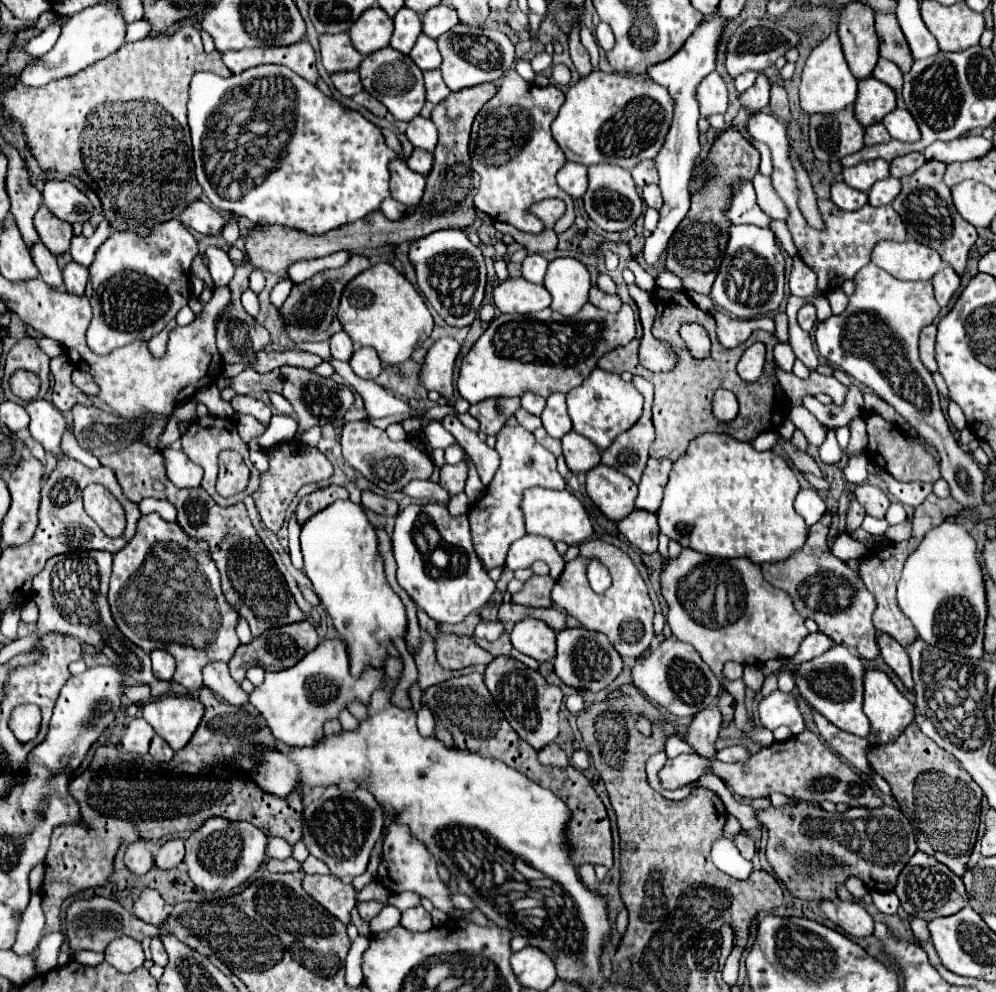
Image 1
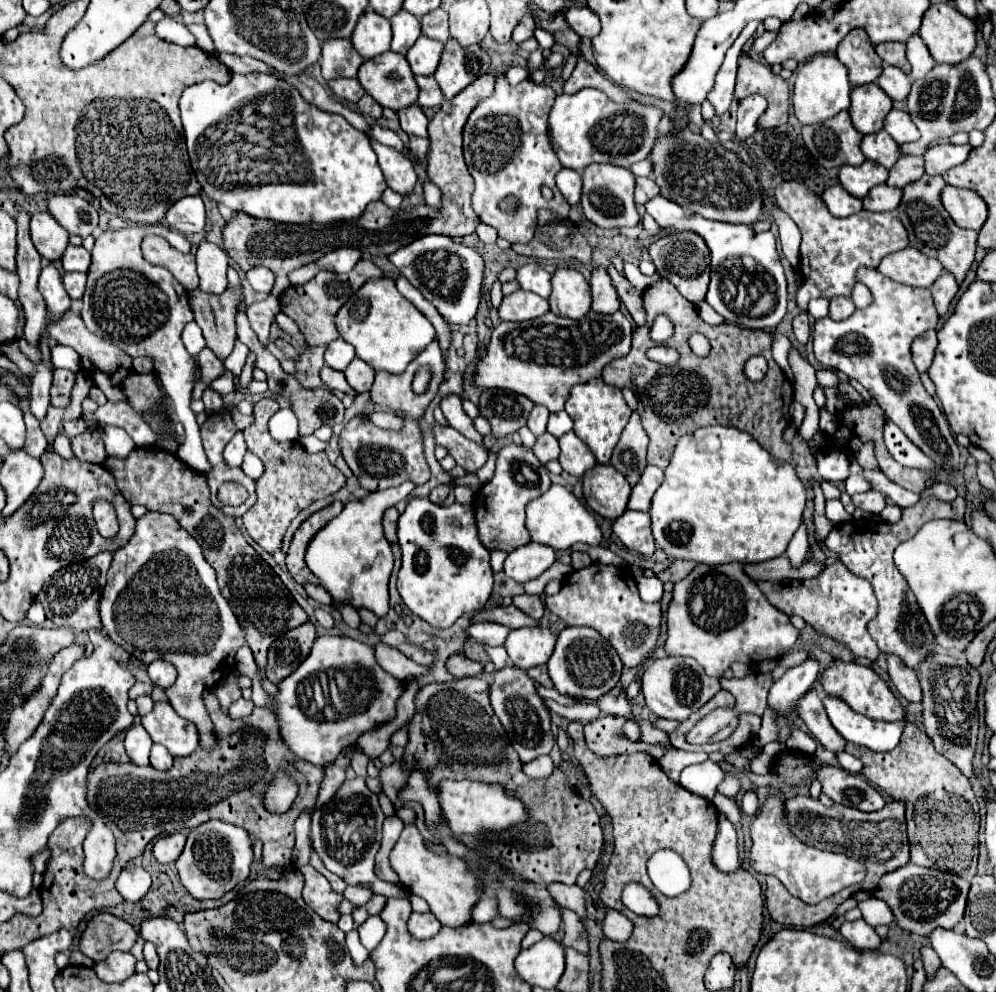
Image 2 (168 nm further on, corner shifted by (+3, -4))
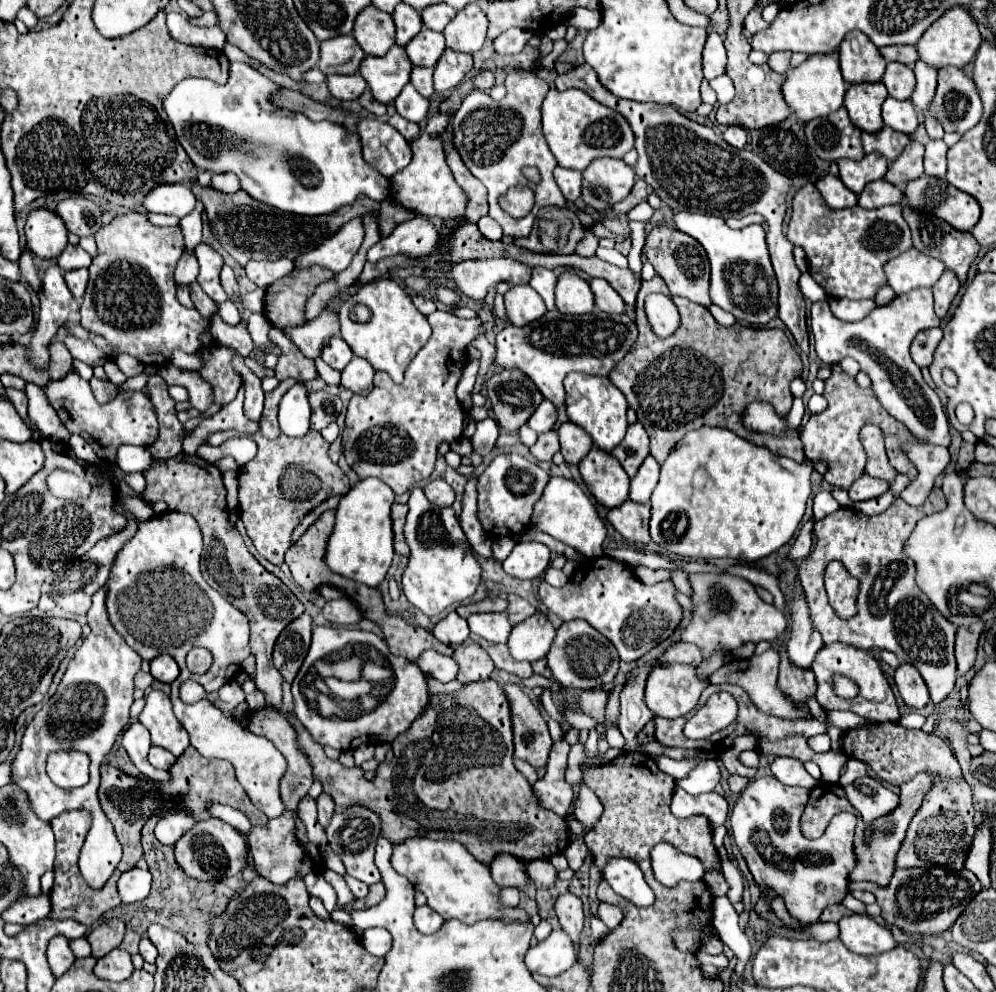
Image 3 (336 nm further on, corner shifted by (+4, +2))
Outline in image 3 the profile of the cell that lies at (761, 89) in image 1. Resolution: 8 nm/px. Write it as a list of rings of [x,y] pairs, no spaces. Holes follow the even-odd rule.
[[[729,126],[729,128],[723,132],[723,140],[725,140],[727,144],[731,144],[733,148],[743,150],[745,144],[747,144],[747,130],[741,128],[741,126]]]

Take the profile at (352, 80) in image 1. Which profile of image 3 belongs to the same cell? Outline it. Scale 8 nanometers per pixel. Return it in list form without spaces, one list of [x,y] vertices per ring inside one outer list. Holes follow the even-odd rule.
[[[361,74],[327,76],[327,86],[329,92],[339,100],[357,100],[367,88],[367,82],[361,78]]]

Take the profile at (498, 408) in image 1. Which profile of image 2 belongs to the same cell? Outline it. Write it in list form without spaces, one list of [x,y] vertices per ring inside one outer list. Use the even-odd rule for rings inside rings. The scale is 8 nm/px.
[[[484,390],[478,402],[480,416],[490,422],[494,438],[506,438],[526,424],[532,402],[506,390]]]

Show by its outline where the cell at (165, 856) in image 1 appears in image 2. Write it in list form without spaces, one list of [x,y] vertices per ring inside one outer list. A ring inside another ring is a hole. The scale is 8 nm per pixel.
[[[172,834],[172,836],[166,836],[166,838],[160,838],[156,844],[154,844],[154,856],[160,864],[170,864],[170,862],[176,862],[178,856],[182,854],[182,848],[184,848],[184,842],[186,842],[186,836],[184,834]]]

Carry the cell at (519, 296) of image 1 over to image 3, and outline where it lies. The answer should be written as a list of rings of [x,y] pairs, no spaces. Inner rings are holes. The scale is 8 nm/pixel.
[[[511,286],[505,292],[505,308],[513,326],[527,326],[547,312],[541,296],[531,286]]]

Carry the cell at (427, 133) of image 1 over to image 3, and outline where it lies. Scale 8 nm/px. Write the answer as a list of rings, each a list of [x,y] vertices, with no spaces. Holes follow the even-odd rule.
[[[407,84],[401,94],[395,98],[395,108],[397,114],[401,114],[403,118],[411,120],[411,122],[421,122],[427,118],[427,110],[429,110],[429,100],[423,98],[413,84]]]

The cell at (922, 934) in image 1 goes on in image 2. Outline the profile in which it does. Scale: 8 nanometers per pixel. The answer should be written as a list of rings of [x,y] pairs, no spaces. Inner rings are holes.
[[[926,944],[926,946],[922,946],[922,962],[924,962],[924,970],[926,970],[926,974],[928,976],[932,976],[938,968],[940,968],[940,958],[938,958],[938,954],[932,950],[932,946],[930,944]]]

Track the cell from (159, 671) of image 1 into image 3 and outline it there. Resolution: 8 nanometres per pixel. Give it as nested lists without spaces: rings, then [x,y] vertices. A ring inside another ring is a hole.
[[[161,654],[155,660],[151,660],[151,674],[155,680],[171,684],[179,676],[179,666],[171,656]]]

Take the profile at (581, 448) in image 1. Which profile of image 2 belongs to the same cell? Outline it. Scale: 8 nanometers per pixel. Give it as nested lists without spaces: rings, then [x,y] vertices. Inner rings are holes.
[[[568,432],[560,438],[560,450],[560,464],[570,476],[582,478],[582,474],[596,464],[590,448],[574,432]]]

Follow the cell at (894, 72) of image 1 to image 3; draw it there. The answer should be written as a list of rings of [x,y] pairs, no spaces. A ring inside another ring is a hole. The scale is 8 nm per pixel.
[[[889,62],[883,76],[883,84],[887,86],[889,96],[897,100],[907,100],[915,90],[915,72],[905,64]]]

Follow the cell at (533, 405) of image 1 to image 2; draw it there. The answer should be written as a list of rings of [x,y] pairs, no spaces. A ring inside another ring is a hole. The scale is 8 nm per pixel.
[[[534,406],[532,408],[532,412],[530,412],[530,416],[528,416],[528,428],[536,434],[536,436],[540,436],[540,434],[544,434],[546,432],[546,420],[548,420],[548,408],[544,408],[544,406]]]

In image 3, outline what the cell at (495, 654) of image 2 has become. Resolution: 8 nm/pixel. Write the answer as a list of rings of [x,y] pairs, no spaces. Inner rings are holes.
[[[449,612],[435,628],[433,628],[433,636],[437,640],[441,640],[443,644],[449,646],[459,646],[469,638],[469,626],[467,620],[463,620],[457,612]]]

